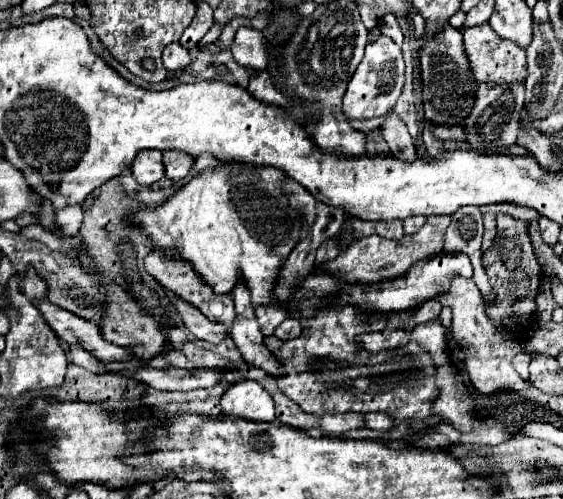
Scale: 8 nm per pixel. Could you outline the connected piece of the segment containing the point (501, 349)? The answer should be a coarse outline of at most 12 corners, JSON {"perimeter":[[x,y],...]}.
{"perimeter":[[472,279],[440,295],[482,395],[522,391],[524,339],[494,325]]}

